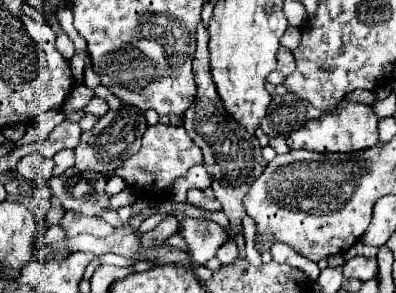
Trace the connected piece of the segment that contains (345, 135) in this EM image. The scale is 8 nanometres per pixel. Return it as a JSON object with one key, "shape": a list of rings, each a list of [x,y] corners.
{"shape":[[[342,101],[334,111],[322,115],[322,119],[308,121],[304,127],[294,131],[288,139],[290,149],[308,149],[318,153],[350,153],[366,149],[378,141],[378,117],[370,105]]]}

